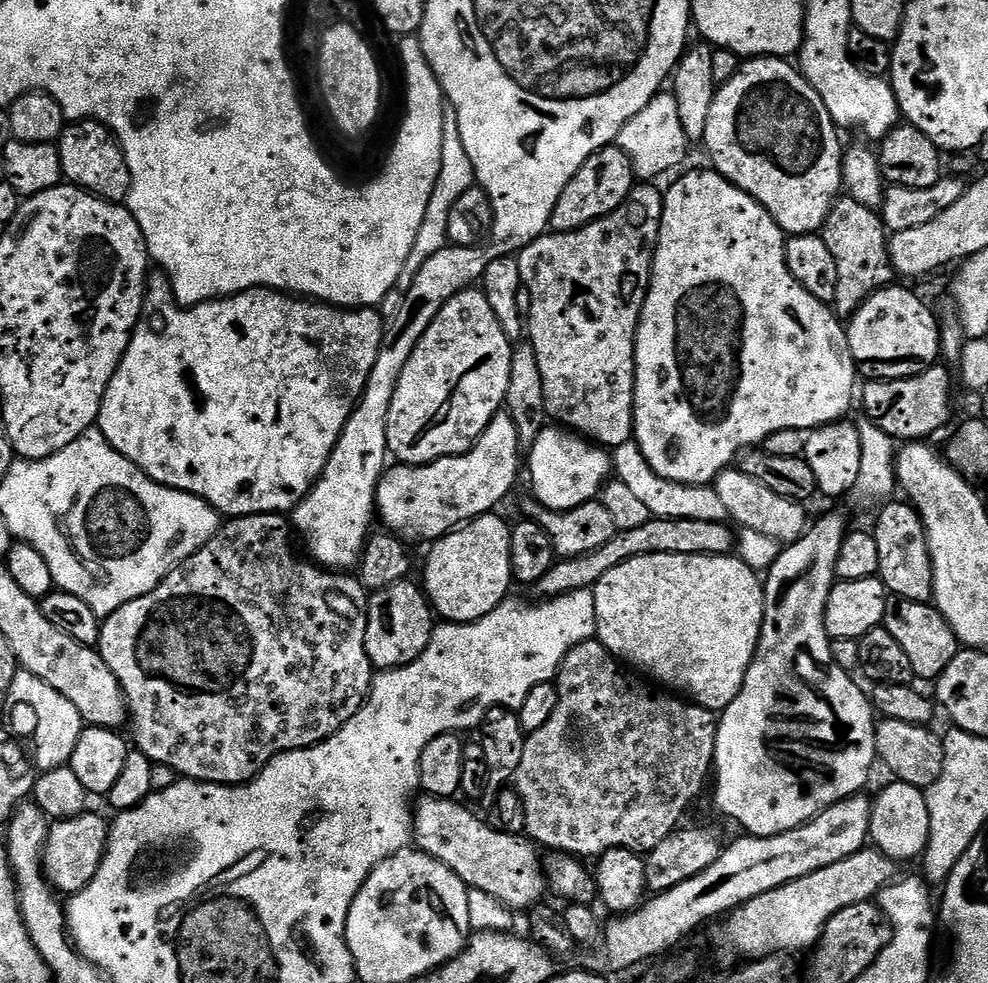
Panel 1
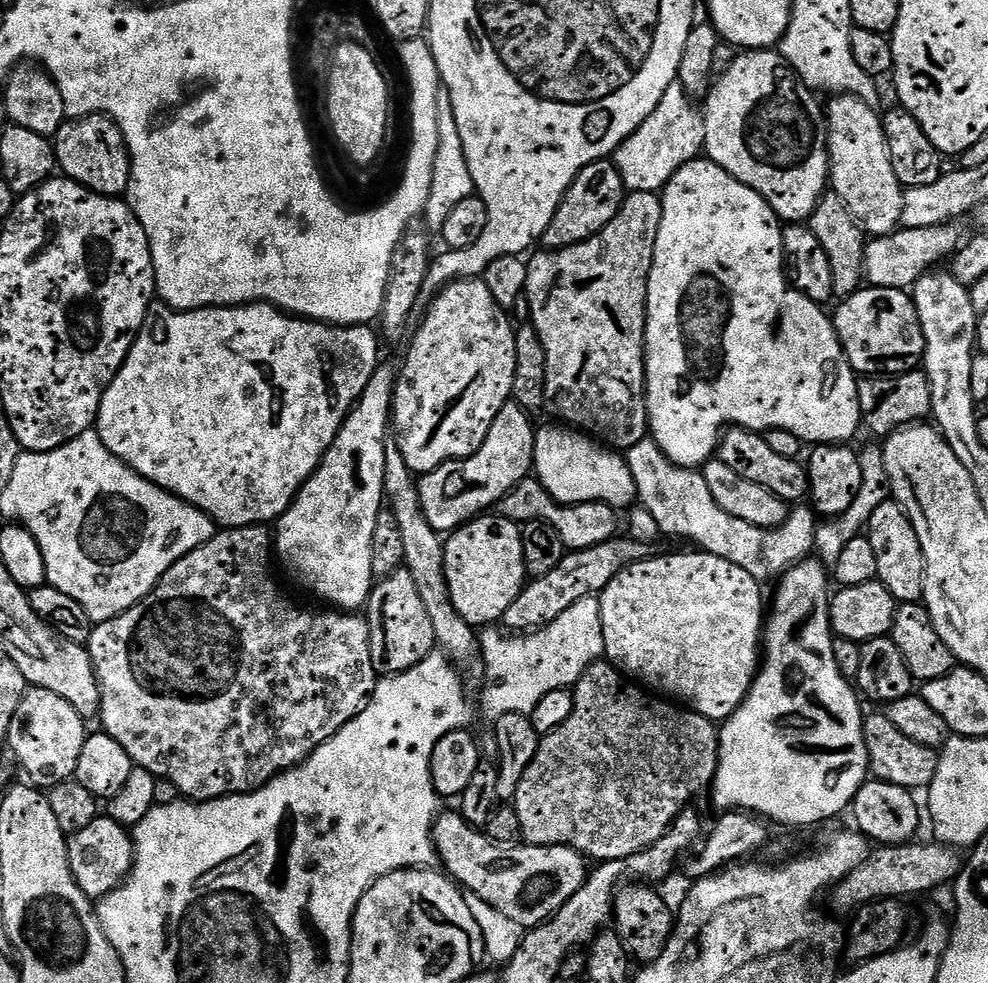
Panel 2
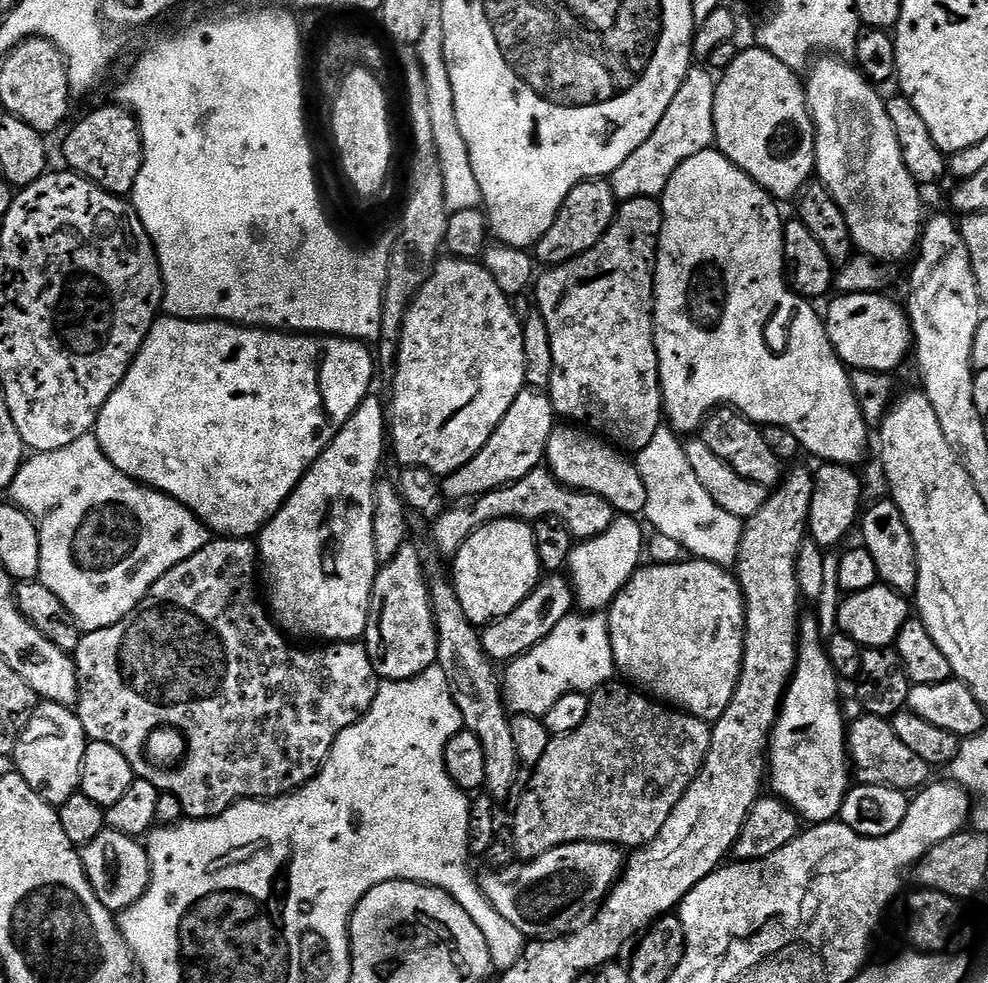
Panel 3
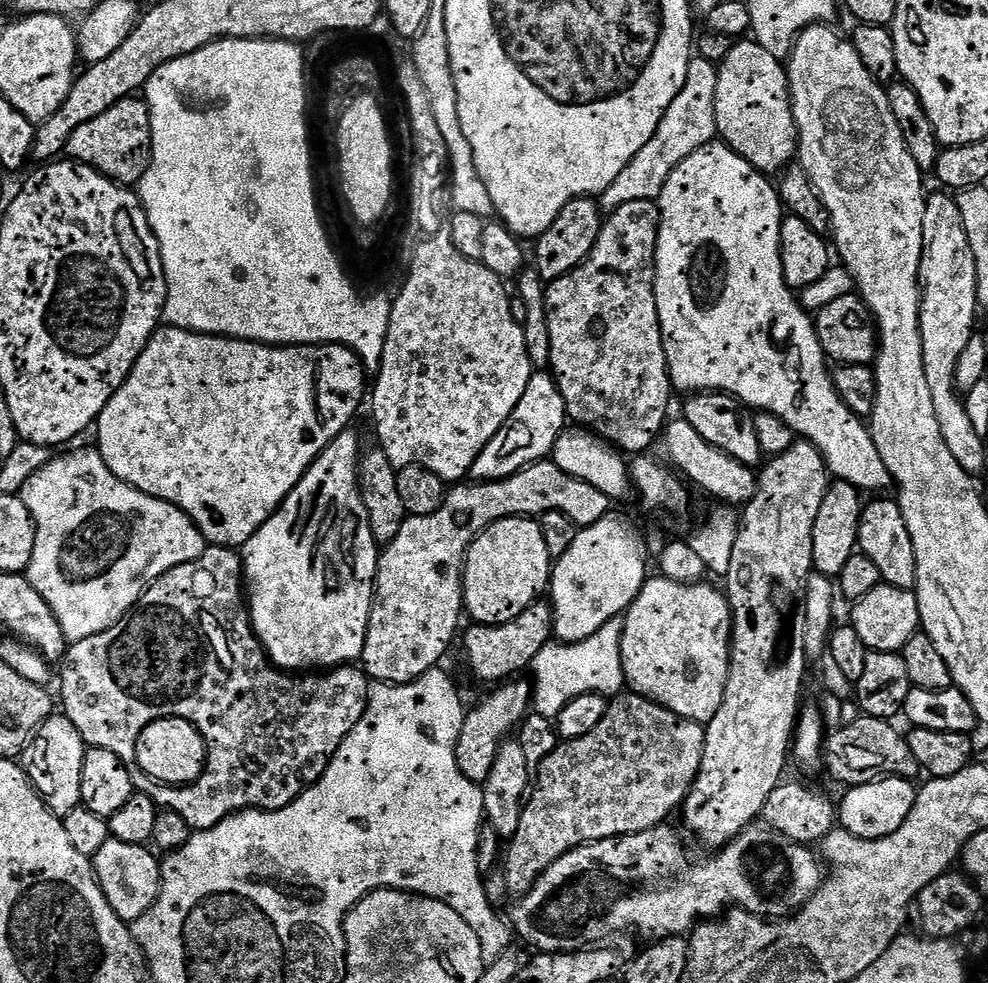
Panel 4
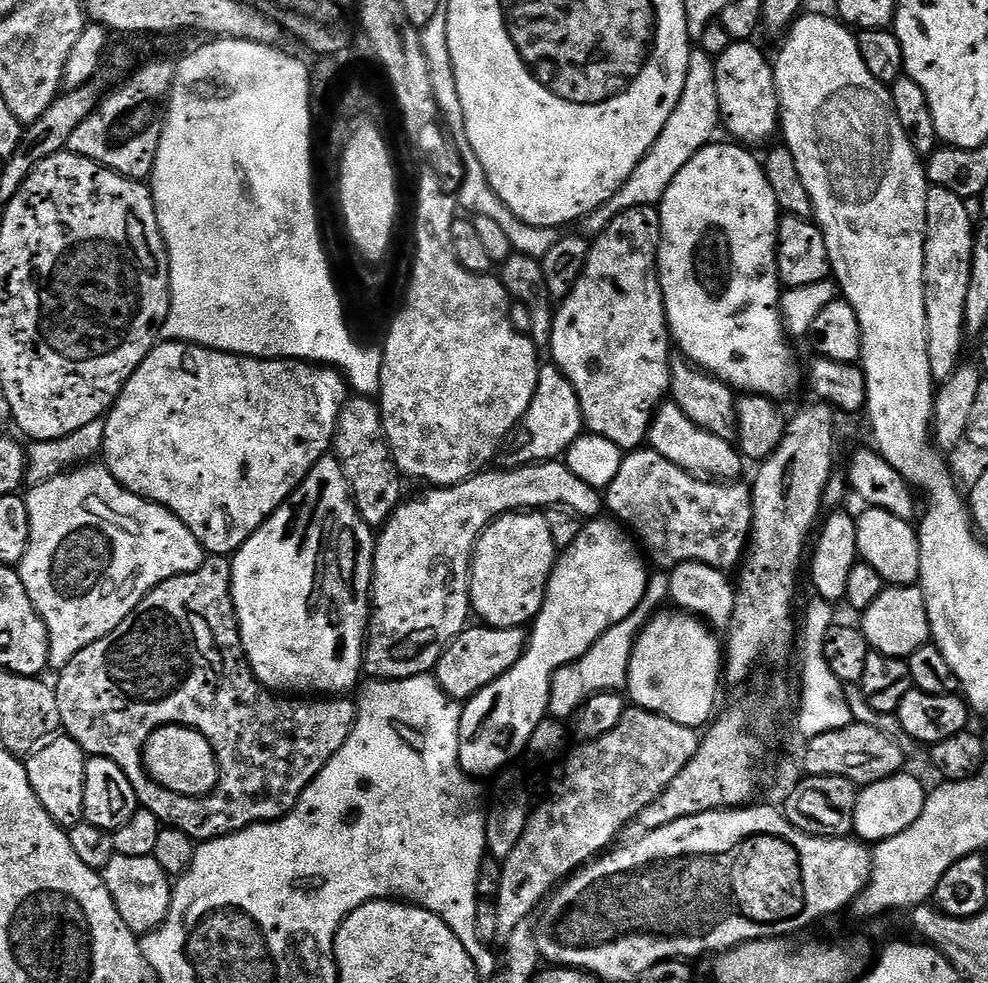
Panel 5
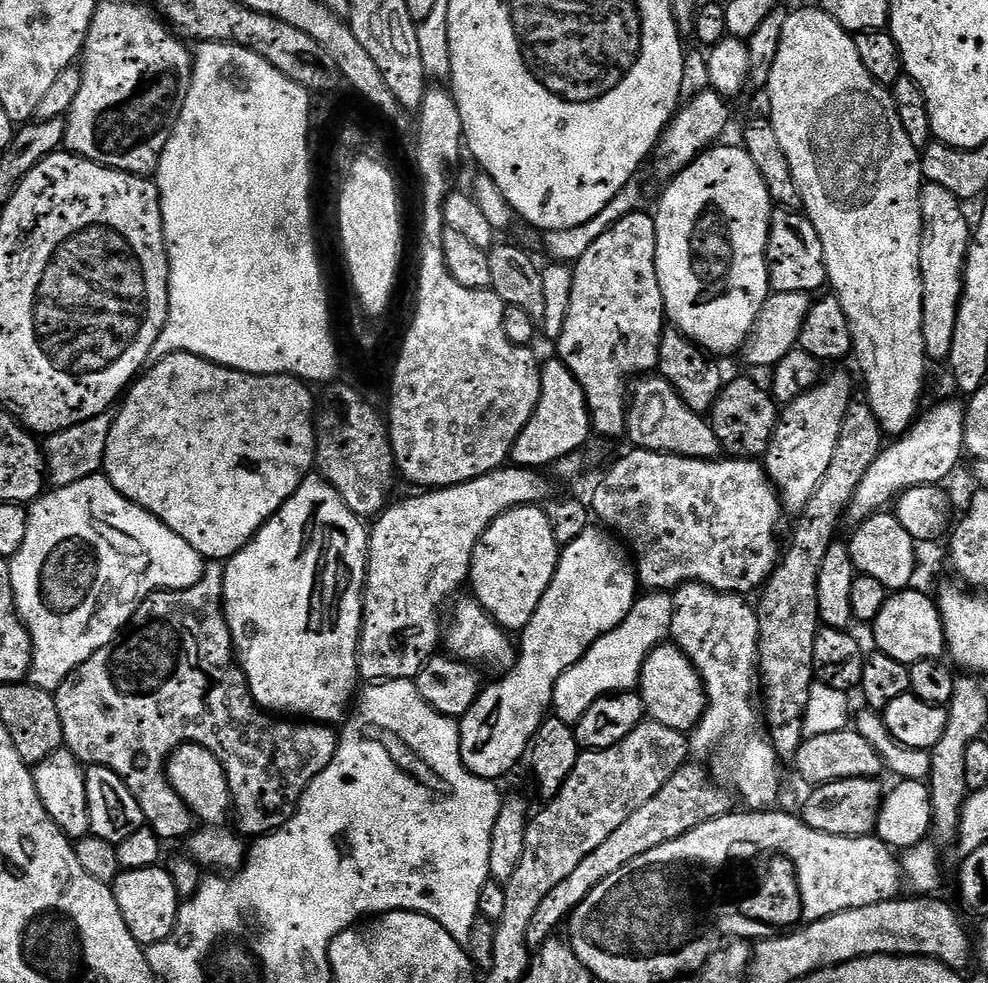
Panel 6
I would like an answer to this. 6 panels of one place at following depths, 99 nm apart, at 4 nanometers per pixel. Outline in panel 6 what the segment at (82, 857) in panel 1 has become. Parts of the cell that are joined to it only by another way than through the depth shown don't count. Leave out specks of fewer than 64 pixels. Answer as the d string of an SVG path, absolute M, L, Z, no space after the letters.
M167 867L125 868L120 871L118 878L112 881L110 887L118 902L118 910L122 910L122 918L126 918L126 926L130 930L130 934L134 934L134 938L141 946L151 946L170 938L170 934L175 930L178 922L182 898L170 878Z

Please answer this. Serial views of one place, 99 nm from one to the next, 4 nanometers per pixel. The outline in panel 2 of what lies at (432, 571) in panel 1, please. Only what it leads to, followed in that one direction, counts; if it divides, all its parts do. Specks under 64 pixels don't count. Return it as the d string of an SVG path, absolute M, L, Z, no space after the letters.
M481 514L460 525L444 541L446 586L454 598L454 610L473 626L503 621L510 602L524 589L526 573L522 556L521 525L499 514Z

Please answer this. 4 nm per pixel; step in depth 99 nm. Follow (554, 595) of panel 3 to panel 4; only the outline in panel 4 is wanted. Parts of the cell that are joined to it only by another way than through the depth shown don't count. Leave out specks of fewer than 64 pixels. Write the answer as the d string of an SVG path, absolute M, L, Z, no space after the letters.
M547 599L535 600L518 618L505 624L473 623L472 629L464 636L464 660L468 668L488 686L511 681L519 677L523 670L531 669L538 650L545 648L554 636L552 605Z

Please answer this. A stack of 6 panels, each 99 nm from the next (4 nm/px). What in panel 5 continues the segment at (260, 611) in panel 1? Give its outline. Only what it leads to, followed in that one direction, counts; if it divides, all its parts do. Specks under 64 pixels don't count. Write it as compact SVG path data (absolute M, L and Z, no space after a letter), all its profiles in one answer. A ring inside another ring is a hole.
M209 555L198 570L175 576L159 584L154 591L146 594L146 598L142 598L140 605L117 628L106 634L106 638L78 650L78 654L70 658L68 665L59 669L57 676L60 677L54 680L54 687L58 698L61 729L70 739L78 742L78 746L82 746L82 750L89 757L101 756L119 766L122 774L130 778L130 786L134 786L136 803L139 807L150 810L150 814L159 818L161 825L182 830L197 842L217 840L220 836L229 836L249 828L251 824L267 824L281 820L300 800L306 786L314 782L314 778L323 770L326 762L330 762L330 758L334 758L334 754L342 750L346 738L352 732L352 727L356 725L358 715L357 705L353 701L351 704L348 698L289 698L284 694L273 694L252 675L252 667L244 657L240 629L236 626L236 607L232 601L232 565L223 556ZM167 724L184 724L188 728L198 730L210 742L216 761L220 763L220 782L216 785L215 792L211 792L209 796L183 796L174 790L166 790L166 786L159 784L144 768L144 747L150 734L154 734L154 730Z

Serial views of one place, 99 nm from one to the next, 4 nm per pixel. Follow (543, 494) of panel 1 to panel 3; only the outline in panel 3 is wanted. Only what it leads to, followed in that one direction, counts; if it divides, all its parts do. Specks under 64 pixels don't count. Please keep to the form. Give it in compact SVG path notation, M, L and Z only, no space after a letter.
M579 426L553 427L548 439L546 464L561 484L606 498L617 513L634 517L643 513L646 506L646 486L642 486L642 478L635 463L623 451L617 450L601 437Z

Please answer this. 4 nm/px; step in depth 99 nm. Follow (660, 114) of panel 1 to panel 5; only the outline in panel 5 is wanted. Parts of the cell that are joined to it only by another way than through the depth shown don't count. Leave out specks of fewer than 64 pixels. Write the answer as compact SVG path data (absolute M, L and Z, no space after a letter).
M694 50L690 54L690 66L686 70L686 86L682 86L682 98L678 98L678 106L674 106L674 114L662 126L662 134L650 146L650 150L634 166L630 178L621 186L614 198L610 198L598 210L594 210L589 216L585 216L582 227L585 233L599 234L611 220L618 218L631 208L650 208L659 205L660 199L666 194L670 182L674 182L674 174L698 154L707 144L713 143L716 127L721 127L720 103L718 102L718 86L716 85L716 61L706 53Z

